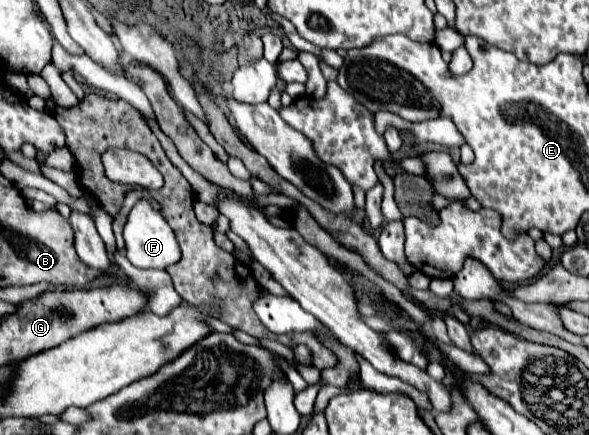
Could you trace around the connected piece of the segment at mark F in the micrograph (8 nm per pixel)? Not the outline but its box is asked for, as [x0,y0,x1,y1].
[125,200,181,270]

